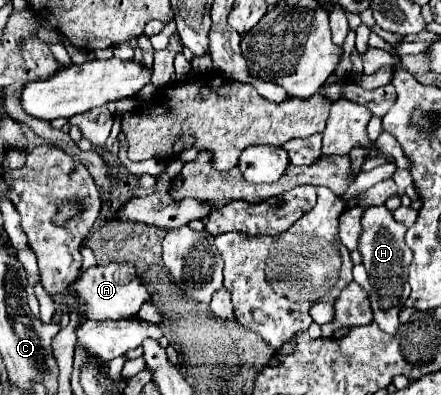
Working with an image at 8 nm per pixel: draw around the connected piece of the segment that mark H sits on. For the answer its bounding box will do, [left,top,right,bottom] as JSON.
[359,205,411,335]

